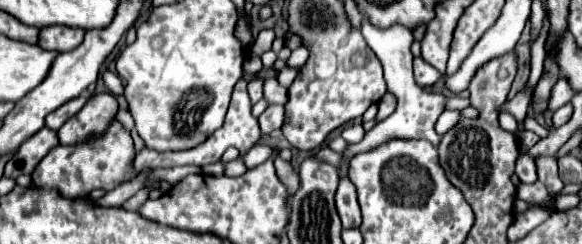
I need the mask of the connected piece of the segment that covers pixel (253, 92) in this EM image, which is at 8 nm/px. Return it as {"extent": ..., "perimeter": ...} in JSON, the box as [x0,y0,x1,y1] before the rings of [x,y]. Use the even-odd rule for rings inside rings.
{"extent":[248,77,264,103],"perimeter":[[[252,77],[252,79],[250,79],[250,83],[248,83],[248,93],[250,93],[252,103],[256,103],[256,101],[262,99],[262,87],[264,87],[264,79],[262,79],[262,77]]]}

